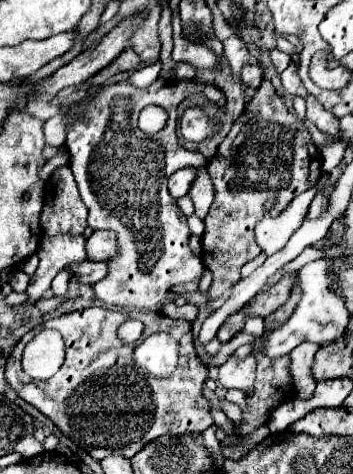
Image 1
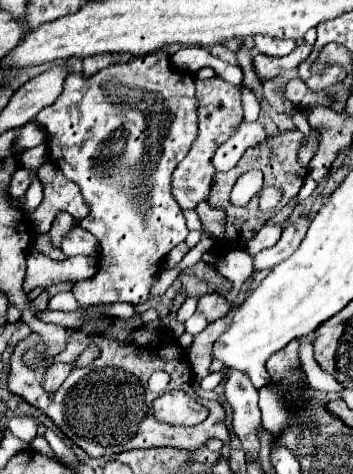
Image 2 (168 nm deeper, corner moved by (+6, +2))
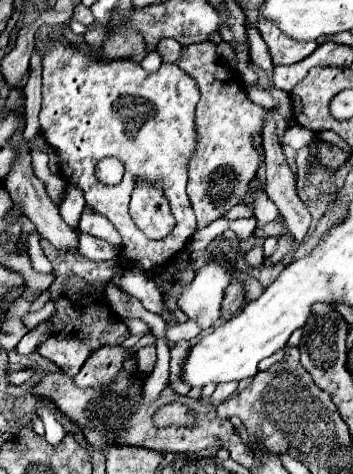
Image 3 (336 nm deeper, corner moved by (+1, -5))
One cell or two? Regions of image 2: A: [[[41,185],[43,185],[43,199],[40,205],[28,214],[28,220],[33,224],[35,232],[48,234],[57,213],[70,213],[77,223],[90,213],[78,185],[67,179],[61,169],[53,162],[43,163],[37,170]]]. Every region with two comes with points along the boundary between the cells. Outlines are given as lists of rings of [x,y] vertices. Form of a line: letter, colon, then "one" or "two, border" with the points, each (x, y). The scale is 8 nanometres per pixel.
A: one

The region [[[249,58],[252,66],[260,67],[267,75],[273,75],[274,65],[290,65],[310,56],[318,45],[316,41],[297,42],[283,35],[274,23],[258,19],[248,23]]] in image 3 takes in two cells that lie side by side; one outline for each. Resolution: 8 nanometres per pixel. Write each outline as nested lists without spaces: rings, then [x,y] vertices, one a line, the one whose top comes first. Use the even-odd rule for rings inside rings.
[[[258,19],[254,24],[268,45],[274,65],[290,65],[301,62],[318,48],[319,44],[316,41],[297,42],[290,39],[290,37],[283,35],[283,32],[279,31],[274,23]]]
[[[248,23],[247,35],[249,36],[249,58],[252,66],[260,67],[267,75],[273,75],[274,64],[268,51],[268,45],[254,23]]]

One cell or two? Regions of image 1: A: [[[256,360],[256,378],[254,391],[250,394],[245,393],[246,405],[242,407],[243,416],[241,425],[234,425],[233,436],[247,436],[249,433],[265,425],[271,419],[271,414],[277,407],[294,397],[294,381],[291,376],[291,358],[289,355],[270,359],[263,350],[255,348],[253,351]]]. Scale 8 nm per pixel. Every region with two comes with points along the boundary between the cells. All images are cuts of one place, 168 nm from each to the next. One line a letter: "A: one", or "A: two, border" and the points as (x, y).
A: one

